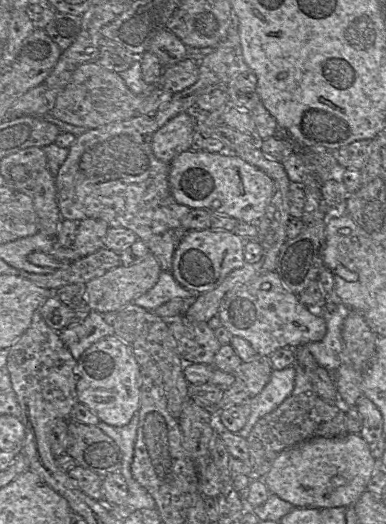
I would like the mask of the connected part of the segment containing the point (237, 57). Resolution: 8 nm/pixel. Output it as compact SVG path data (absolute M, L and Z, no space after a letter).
M236 24L228 31L227 37L199 62L199 78L195 84L175 93L172 99L156 112L148 115L114 122L95 129L89 129L77 136L69 148L69 155L55 176L57 203L63 220L80 222L87 218L104 220L110 228L126 228L133 231L158 259L162 270L171 272L177 247L187 234L182 225L182 218L190 213L191 208L181 205L174 199L169 185L170 163L155 157L152 151L152 137L160 128L174 117L191 112L198 98L217 89L225 89L239 74L250 71L242 54L240 36Z

